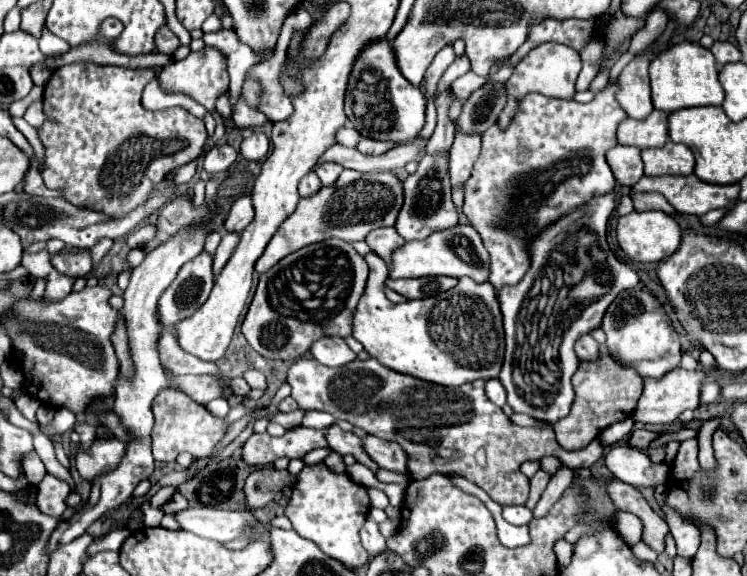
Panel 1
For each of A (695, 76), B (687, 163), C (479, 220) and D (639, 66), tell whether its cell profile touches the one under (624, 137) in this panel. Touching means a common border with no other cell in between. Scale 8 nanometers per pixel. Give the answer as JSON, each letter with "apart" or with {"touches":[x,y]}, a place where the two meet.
{"A":{"touches":[661,111]},"B":{"touches":[655,147]},"C":{"touches":[617,129]},"D":{"touches":[641,118]}}

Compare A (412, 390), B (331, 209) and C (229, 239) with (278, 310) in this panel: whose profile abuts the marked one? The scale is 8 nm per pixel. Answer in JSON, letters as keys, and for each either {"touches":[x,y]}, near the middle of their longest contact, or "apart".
{"A":{"touches":[299,357]},"B":{"touches":[303,247]},"C":"apart"}

